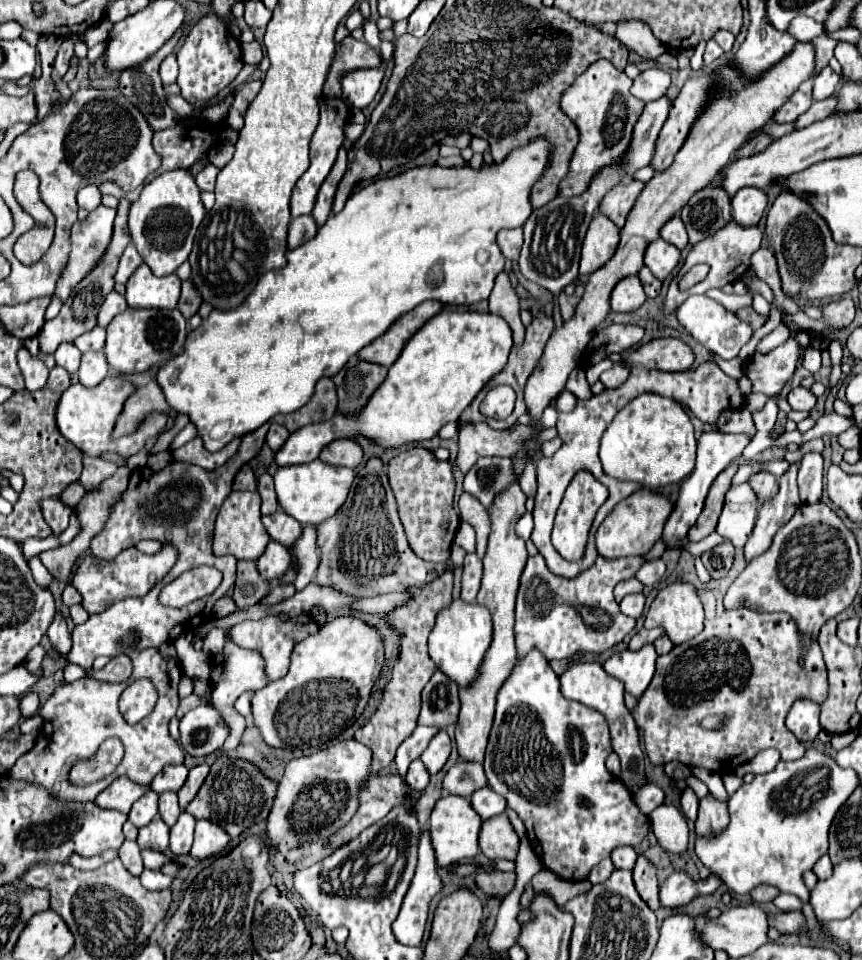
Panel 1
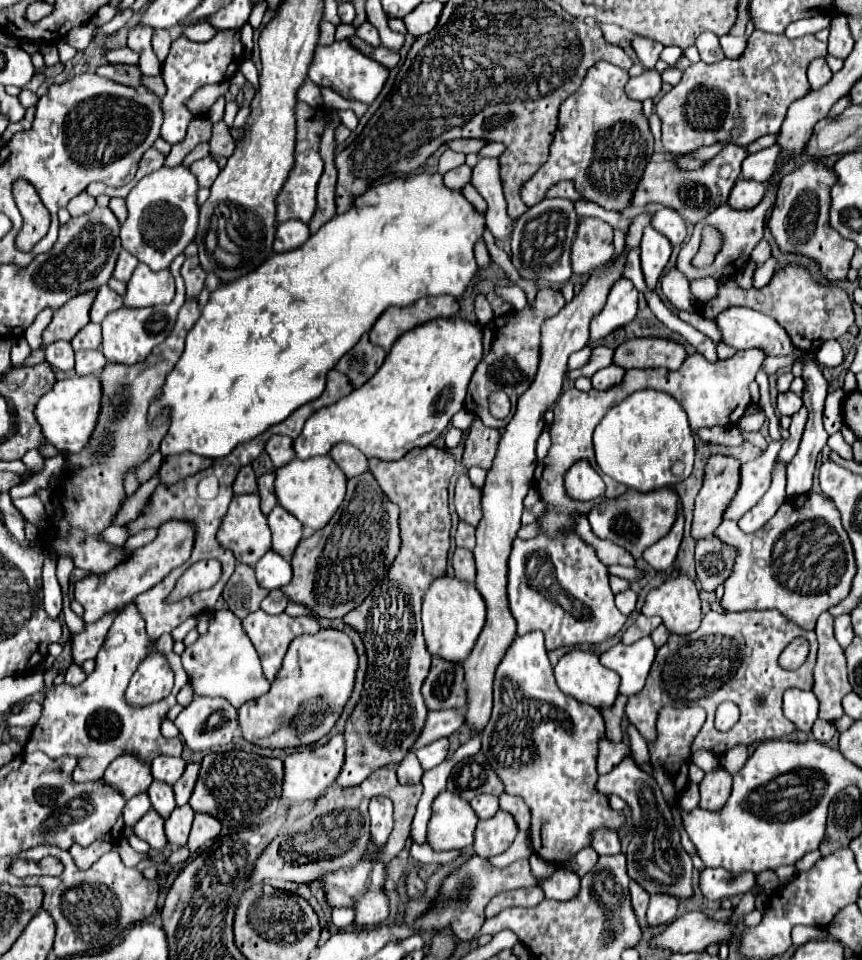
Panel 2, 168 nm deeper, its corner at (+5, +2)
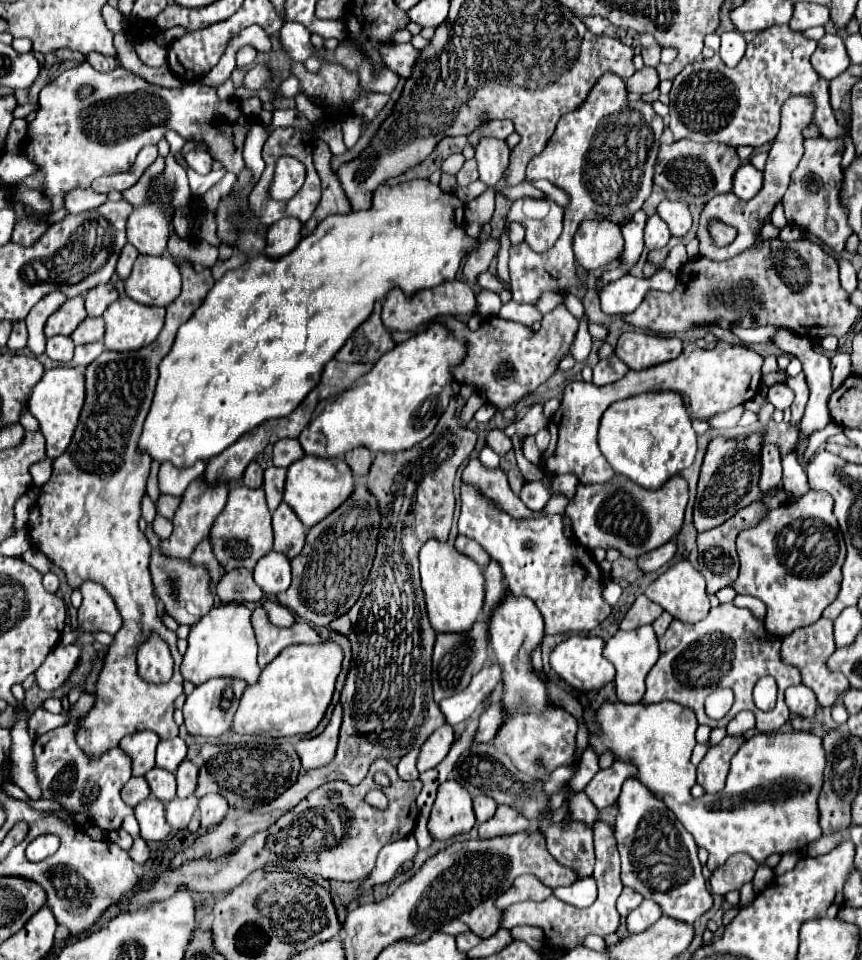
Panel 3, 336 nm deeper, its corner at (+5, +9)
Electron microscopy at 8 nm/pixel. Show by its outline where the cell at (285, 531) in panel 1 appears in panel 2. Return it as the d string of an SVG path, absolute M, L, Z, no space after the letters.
M275 506L267 518L273 532L273 550L283 558L291 560L301 540L301 522L293 518L283 506Z

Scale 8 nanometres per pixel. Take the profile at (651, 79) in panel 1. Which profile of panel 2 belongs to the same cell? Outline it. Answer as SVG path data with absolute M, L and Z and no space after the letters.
M645 70L641 76L629 78L625 90L629 98L639 100L639 102L647 98L655 98L661 90L661 74L657 70Z

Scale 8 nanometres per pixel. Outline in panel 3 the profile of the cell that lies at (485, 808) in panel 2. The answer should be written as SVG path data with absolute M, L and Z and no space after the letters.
M479 795L479 797L473 797L473 809L475 809L475 815L477 815L477 823L483 823L483 821L487 821L495 815L497 803L491 797Z

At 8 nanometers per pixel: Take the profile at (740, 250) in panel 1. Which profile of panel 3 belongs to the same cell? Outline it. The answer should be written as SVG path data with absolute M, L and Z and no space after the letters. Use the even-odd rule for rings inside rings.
M793 95L793 97L787 99L787 103L783 103L783 109L781 109L781 129L779 129L779 135L775 137L775 141L773 141L773 145L769 149L769 159L767 159L767 165L765 165L765 183L763 183L763 189L753 199L749 199L749 201L741 201L735 193L723 193L723 195L713 197L703 207L703 213L699 217L699 227L697 227L699 255L701 257L707 257L711 261L727 261L727 259L743 253L745 249L749 249L755 243L755 239L757 239L765 219L771 215L775 205L785 195L791 171L797 167L799 159L803 157L803 141L805 141L803 139L803 129L811 125L813 113L815 113L815 101L809 95ZM709 217L717 217L725 225L735 227L737 229L737 239L731 245L727 245L727 247L715 247L711 243L709 233L707 233L707 219Z

